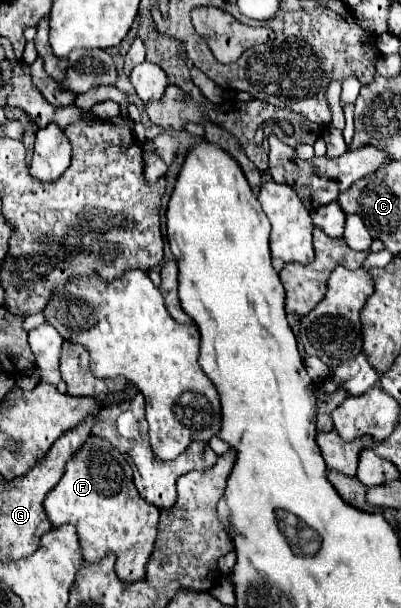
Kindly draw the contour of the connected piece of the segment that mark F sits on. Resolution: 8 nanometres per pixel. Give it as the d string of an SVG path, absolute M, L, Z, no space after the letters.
M90 436L86 446L66 464L62 480L46 496L44 510L54 528L64 524L76 528L86 562L100 562L108 552L114 552L118 558L116 574L122 582L132 584L146 576L160 510L138 494L130 464L108 440Z

